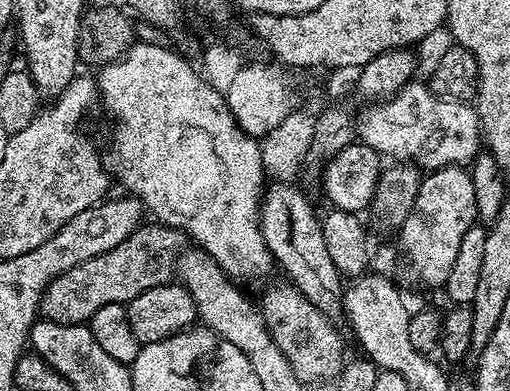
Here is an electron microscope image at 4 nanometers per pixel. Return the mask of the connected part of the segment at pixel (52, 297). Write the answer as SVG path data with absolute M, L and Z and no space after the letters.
M156 221L150 224L150 227L138 227L127 241L115 245L115 249L107 249L107 253L99 253L99 257L91 257L91 261L83 261L75 265L75 269L53 276L41 295L40 314L51 323L85 325L95 309L103 309L103 305L127 305L139 297L139 293L147 293L147 289L166 286L174 278L183 251L183 236L173 227Z

